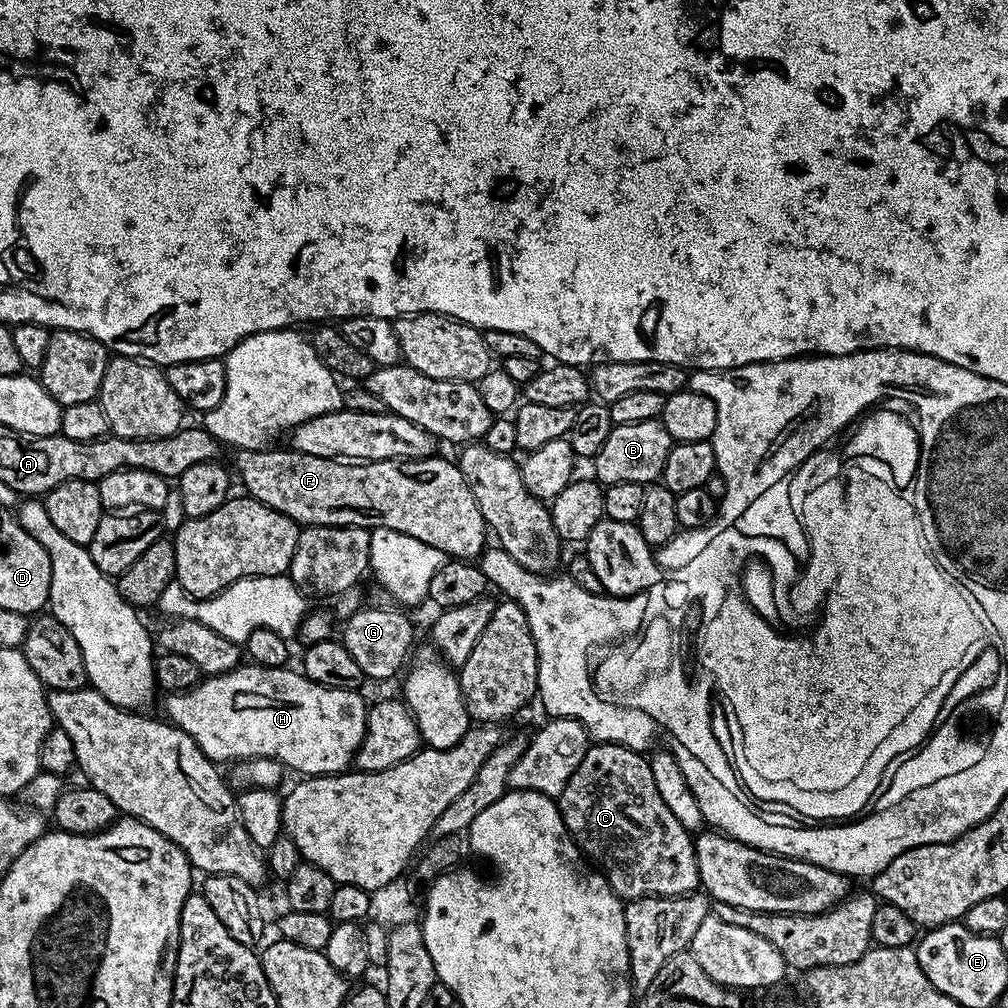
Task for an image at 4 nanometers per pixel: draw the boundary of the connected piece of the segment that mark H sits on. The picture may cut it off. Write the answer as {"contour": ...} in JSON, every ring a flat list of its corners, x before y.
{"contour":[[248,662,236,668,233,672,201,679,195,688,190,688,187,692,172,694,167,697,168,701,164,704,165,710,168,711,166,713,167,719,175,724,177,728,181,728,186,734,190,734,194,738,194,742,198,742,200,749,214,762,221,762,220,760,239,762,241,760,253,760,254,758,270,758,271,760,279,760,285,769,292,771,293,768,296,772,304,772,300,774,303,774,305,777,326,776,345,771,355,761,356,751,364,737,369,705,367,703,364,704,359,691,351,692,350,690,328,688,326,685,320,685,316,681,308,680,299,671,297,673,291,672,290,669,291,667,288,666,282,668,261,668,259,664]]}

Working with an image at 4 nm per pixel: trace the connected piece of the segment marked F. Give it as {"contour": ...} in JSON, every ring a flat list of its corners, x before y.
{"contour":[[291,448,258,451,235,451,234,464,249,495,271,509,286,514,303,527,332,525,339,528,385,528,410,534,426,546,434,546,444,552,445,557,468,562,485,551,484,539,490,536,490,529,482,518,482,512,474,500,459,465,439,456,425,457,423,460,375,460,349,462,341,459,318,458,316,455,302,455]]}

